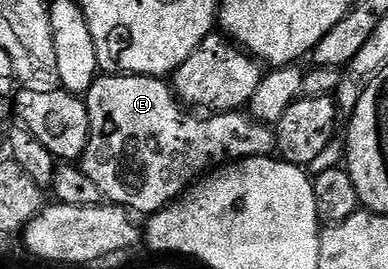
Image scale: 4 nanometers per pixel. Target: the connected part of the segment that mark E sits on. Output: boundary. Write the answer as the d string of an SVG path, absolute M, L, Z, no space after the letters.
M98 75L97 81L89 87L87 103L89 141L79 167L85 171L87 178L92 178L99 185L101 195L108 203L133 214L160 212L166 204L172 204L194 181L204 177L210 170L226 162L246 160L249 156L273 156L277 148L276 131L252 114L241 110L194 114L178 100L177 93L164 79L155 76Z

